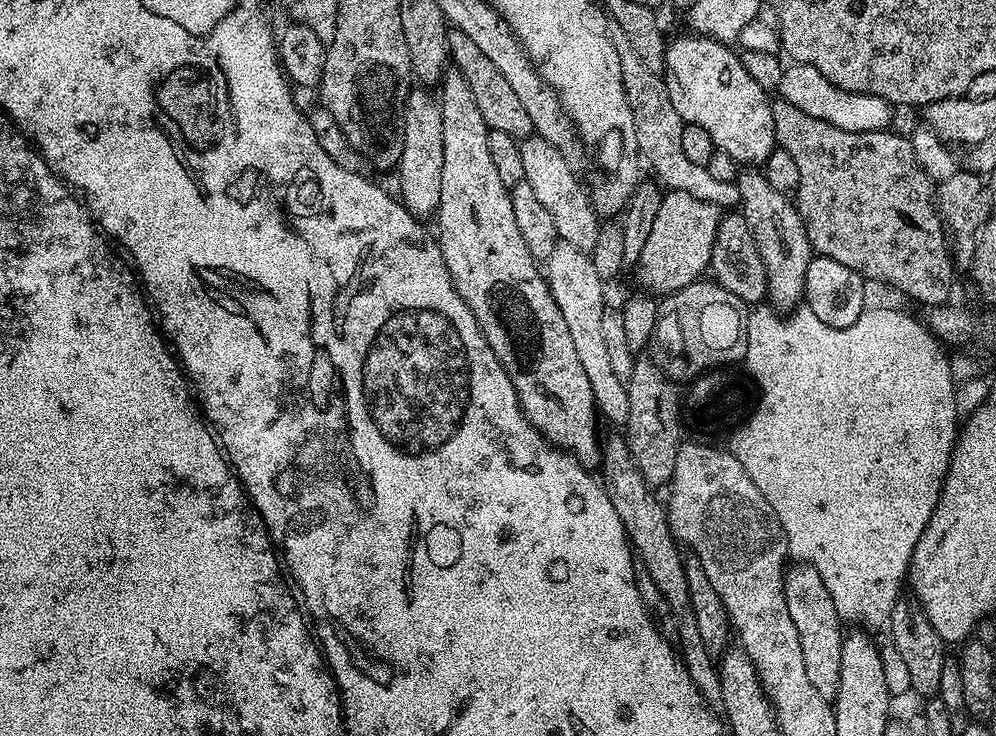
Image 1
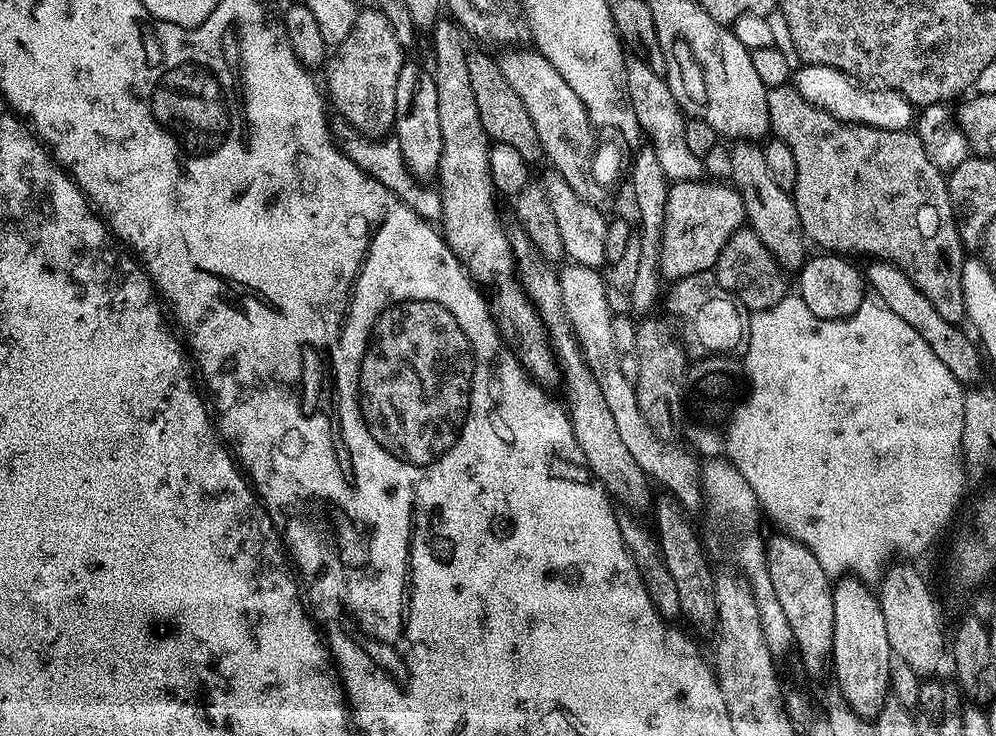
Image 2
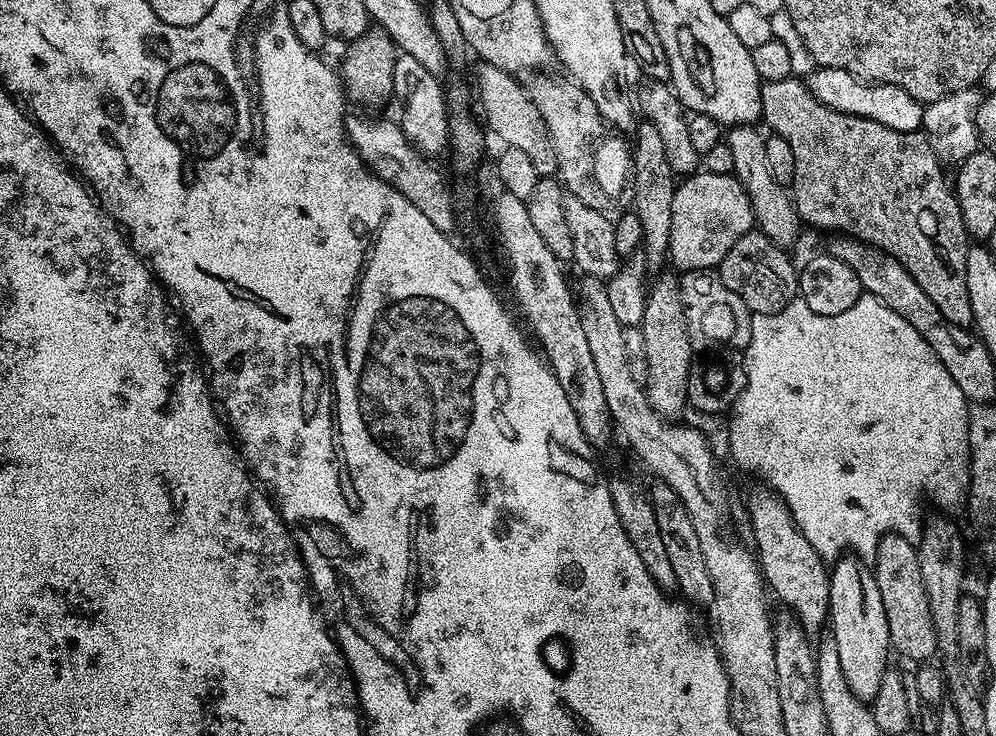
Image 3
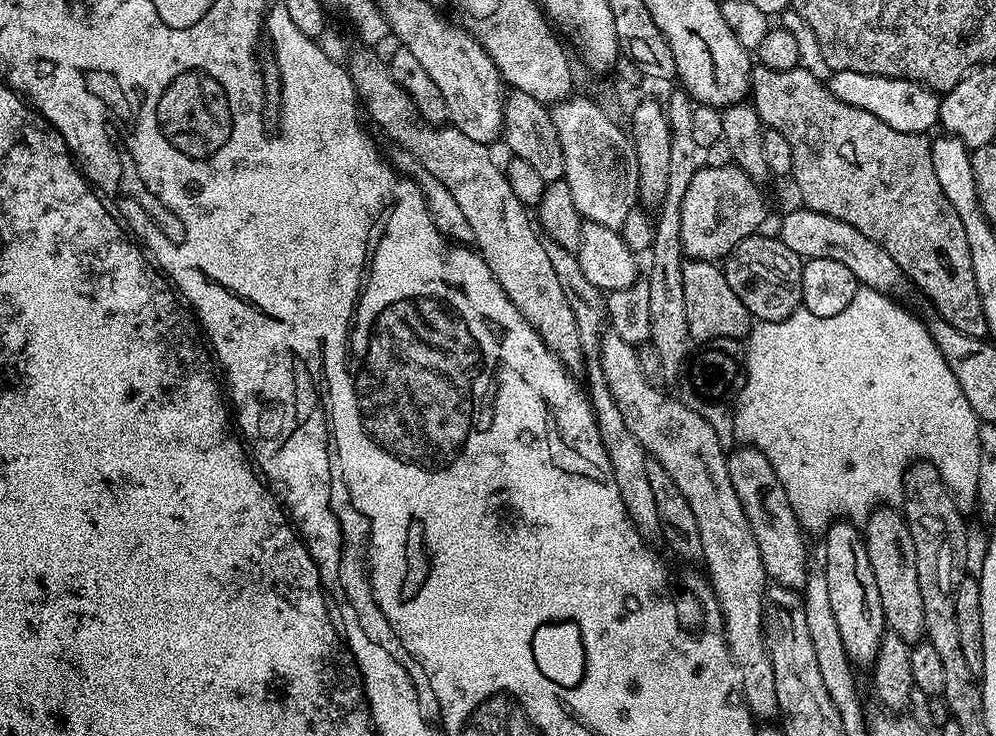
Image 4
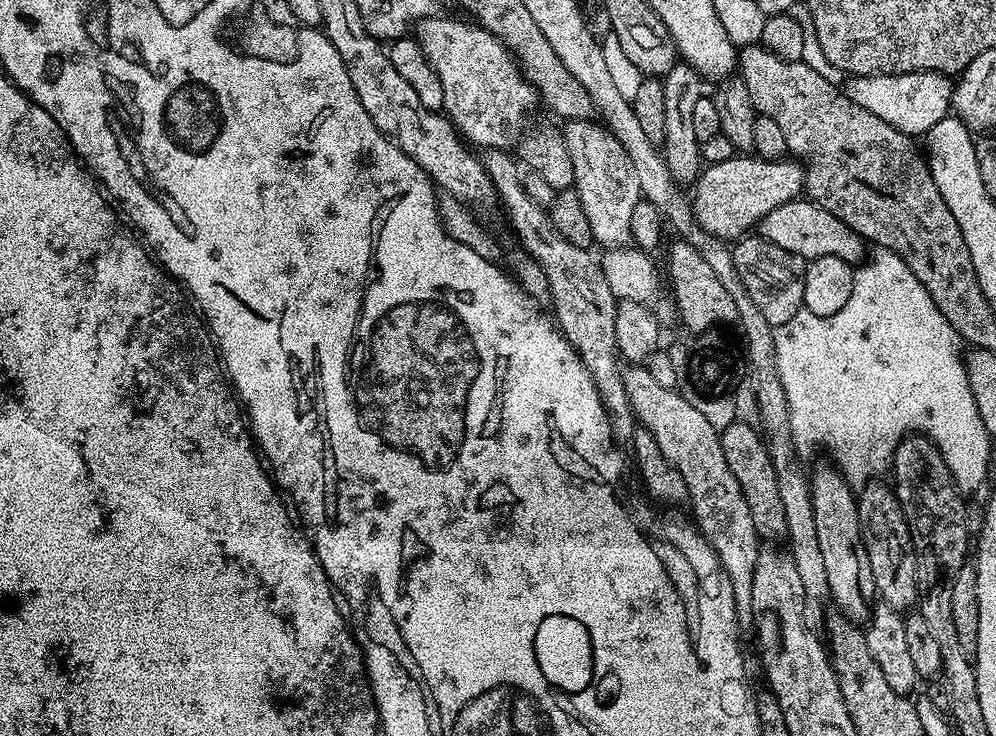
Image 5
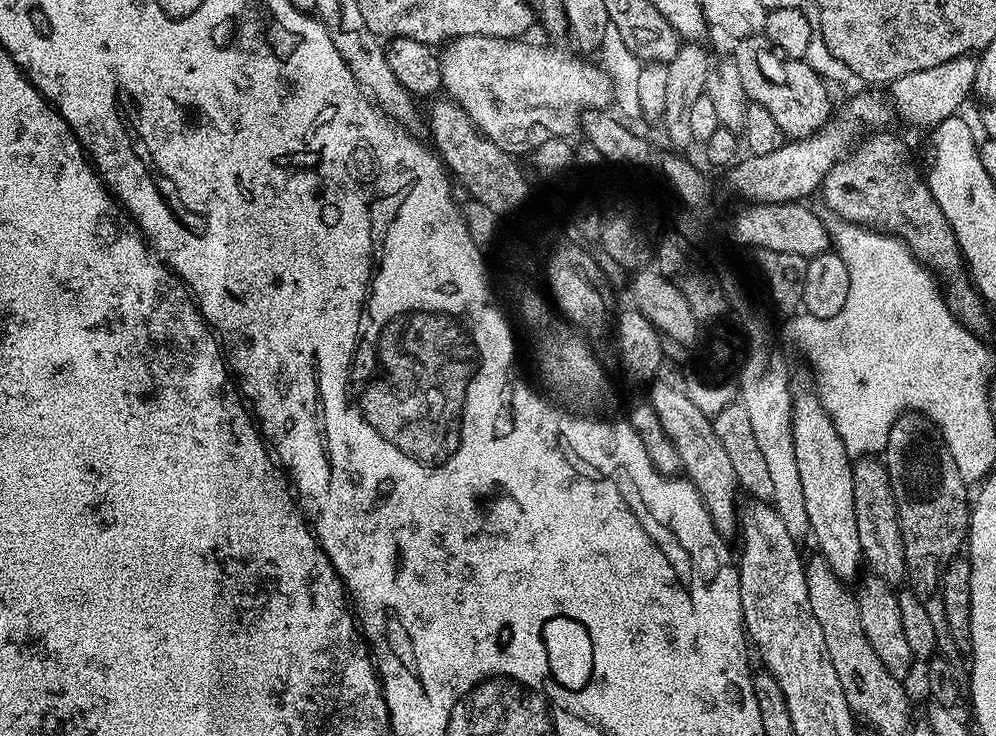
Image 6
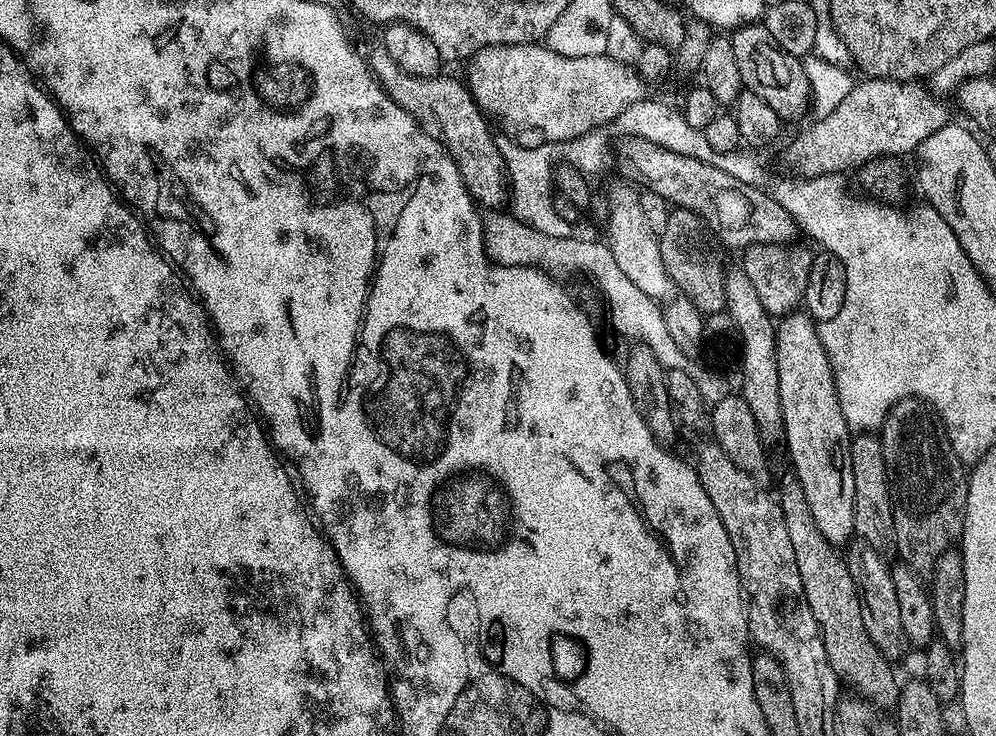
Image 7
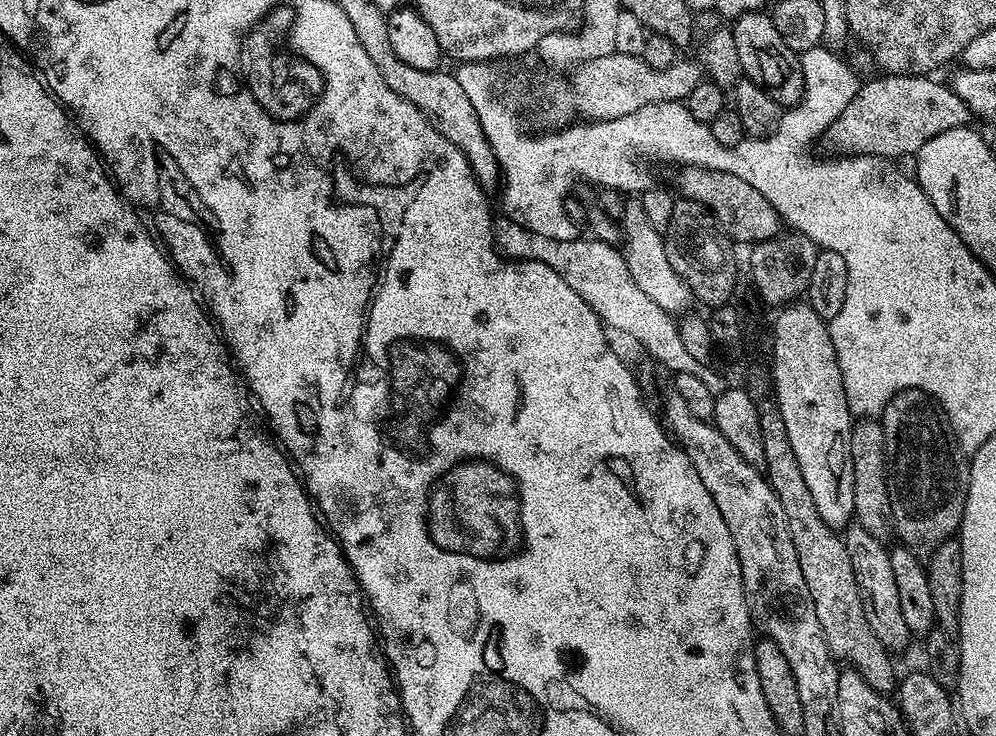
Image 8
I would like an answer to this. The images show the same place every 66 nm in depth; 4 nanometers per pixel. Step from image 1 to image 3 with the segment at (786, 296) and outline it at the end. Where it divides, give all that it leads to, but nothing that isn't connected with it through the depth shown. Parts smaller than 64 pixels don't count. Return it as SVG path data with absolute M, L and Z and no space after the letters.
M738 124L729 127L726 132L726 143L730 146L730 155L734 157L732 175L746 190L750 198L752 213L756 219L755 227L770 238L779 248L791 249L791 244L800 236L802 221L796 213L796 206L792 203L789 189L774 179L770 171L766 155L766 136L759 132L759 127L751 124Z

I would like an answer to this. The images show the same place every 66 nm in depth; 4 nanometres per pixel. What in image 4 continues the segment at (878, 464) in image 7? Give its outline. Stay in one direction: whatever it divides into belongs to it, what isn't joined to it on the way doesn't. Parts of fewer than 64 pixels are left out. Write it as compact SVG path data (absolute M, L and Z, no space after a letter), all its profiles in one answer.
M892 506L875 508L863 521L864 545L870 554L874 582L878 582L878 598L882 598L884 623L898 638L908 645L917 643L924 636L922 590L918 590L918 562L914 554L914 538L908 529L903 511Z

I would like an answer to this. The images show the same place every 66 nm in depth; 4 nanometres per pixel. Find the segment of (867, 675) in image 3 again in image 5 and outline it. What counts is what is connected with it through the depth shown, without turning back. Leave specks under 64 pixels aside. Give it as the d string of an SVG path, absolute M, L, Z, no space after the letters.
M827 467L810 480L818 546L822 549L822 563L826 566L826 582L831 603L837 604L835 607L838 612L846 619L860 626L869 619L870 605L877 595L874 573L870 571L870 558L866 558L866 546L862 542L856 505L857 493L835 467Z

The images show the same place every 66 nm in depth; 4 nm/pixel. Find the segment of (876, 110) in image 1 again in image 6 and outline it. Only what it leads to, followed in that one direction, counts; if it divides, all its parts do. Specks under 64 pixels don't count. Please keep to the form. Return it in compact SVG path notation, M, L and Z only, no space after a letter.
M971 55L959 56L950 62L942 62L942 66L930 66L930 70L918 70L914 74L906 74L892 81L890 91L894 101L894 112L908 124L916 128L931 130L946 118L957 115L961 111L964 99L973 95L976 85L976 60Z

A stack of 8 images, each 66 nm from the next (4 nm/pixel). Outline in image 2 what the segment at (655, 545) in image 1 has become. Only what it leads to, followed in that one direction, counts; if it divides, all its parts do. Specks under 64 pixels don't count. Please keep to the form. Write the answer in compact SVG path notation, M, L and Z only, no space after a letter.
M524 242L515 245L514 255L518 261L518 275L524 285L524 291L532 299L532 304L537 308L544 324L547 325L548 334L556 351L562 371L562 382L564 387L566 386L570 402L566 406L566 412L572 418L572 433L574 438L578 438L580 456L588 465L588 469L592 471L592 475L600 481L601 486L608 491L609 497L617 505L624 504L620 506L640 514L648 503L648 507L653 503L653 485L650 483L650 477L642 470L642 466L634 462L630 450L623 444L622 437L618 434L618 426L610 414L610 409L606 406L606 398L602 398L602 390L599 389L594 374L590 374L584 355L580 353L576 336L572 333L572 327L562 306L562 288L557 269L549 261L530 254L529 245Z

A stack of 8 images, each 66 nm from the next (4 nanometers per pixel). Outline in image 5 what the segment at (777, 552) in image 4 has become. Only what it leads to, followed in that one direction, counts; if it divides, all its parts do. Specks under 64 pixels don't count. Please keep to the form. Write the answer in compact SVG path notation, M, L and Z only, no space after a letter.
M743 420L730 423L720 432L723 454L726 464L734 478L738 480L739 488L750 506L750 514L754 519L754 528L761 538L783 537L786 531L785 510L778 489L778 478L770 460L769 450L761 433Z

